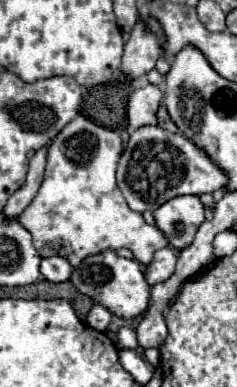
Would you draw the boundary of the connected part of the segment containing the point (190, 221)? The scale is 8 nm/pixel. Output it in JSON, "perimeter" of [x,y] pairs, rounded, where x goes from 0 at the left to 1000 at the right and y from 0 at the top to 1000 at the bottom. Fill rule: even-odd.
{"perimeter":[[[764,504],[671,535],[654,556],[654,581],[696,602],[713,633],[772,643],[823,612],[840,581],[865,571],[857,525],[823,504]]]}

